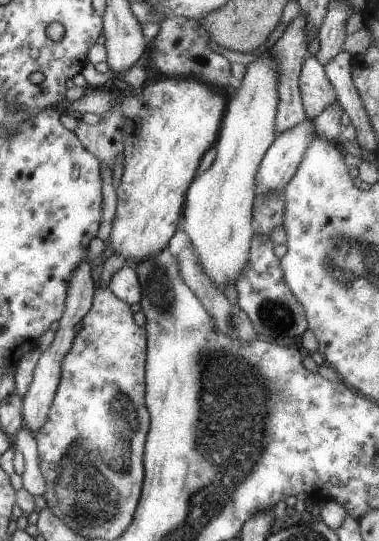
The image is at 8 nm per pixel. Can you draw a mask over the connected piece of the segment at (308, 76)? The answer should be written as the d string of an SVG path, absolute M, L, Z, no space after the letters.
M311 55L302 61L298 86L304 114L310 120L317 117L324 107L336 102L333 86L325 77L323 66Z

